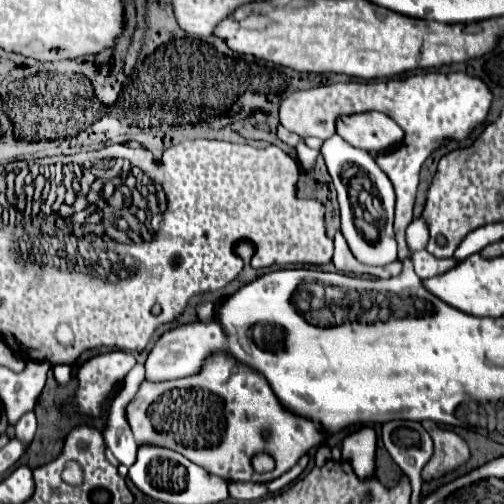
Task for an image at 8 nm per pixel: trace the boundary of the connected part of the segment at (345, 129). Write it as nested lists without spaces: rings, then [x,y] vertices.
[[[382,112],[342,116],[336,122],[336,132],[352,146],[368,152],[384,152],[404,138],[402,128]]]

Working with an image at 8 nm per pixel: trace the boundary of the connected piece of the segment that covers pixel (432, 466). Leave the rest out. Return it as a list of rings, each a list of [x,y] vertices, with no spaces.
[[[424,420],[422,426],[428,430],[428,434],[434,440],[434,456],[430,458],[428,466],[424,466],[424,470],[422,470],[424,482],[436,480],[436,478],[456,470],[464,462],[468,462],[470,448],[464,442],[464,438],[460,438],[452,430],[440,428],[436,422],[430,422],[430,420]]]

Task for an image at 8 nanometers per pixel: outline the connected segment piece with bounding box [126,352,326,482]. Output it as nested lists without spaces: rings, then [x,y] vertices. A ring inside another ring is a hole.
[[[228,352],[208,356],[204,360],[204,366],[200,368],[200,372],[194,376],[160,382],[160,384],[144,380],[136,398],[128,404],[126,416],[128,416],[128,422],[132,426],[132,432],[134,432],[134,438],[138,444],[154,442],[158,446],[168,446],[168,448],[184,454],[188,460],[200,464],[210,474],[226,478],[228,482],[274,480],[274,478],[282,476],[284,472],[288,472],[298,462],[298,458],[306,454],[306,450],[316,448],[326,440],[324,438],[326,432],[322,430],[322,426],[316,420],[300,418],[300,416],[292,414],[290,410],[286,410],[284,406],[280,406],[280,400],[272,392],[268,380],[260,372],[250,368],[248,364],[242,364],[240,360],[230,356]],[[264,430],[270,430],[270,438],[262,438]],[[258,452],[266,452],[274,458],[276,468],[272,472],[264,472],[264,474],[254,472],[252,458]]]

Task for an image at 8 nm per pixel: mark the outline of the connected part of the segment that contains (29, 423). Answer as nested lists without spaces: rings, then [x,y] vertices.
[[[28,412],[16,424],[16,438],[24,442],[24,446],[30,446],[30,442],[34,440],[34,432],[36,432],[36,416],[34,412]]]

